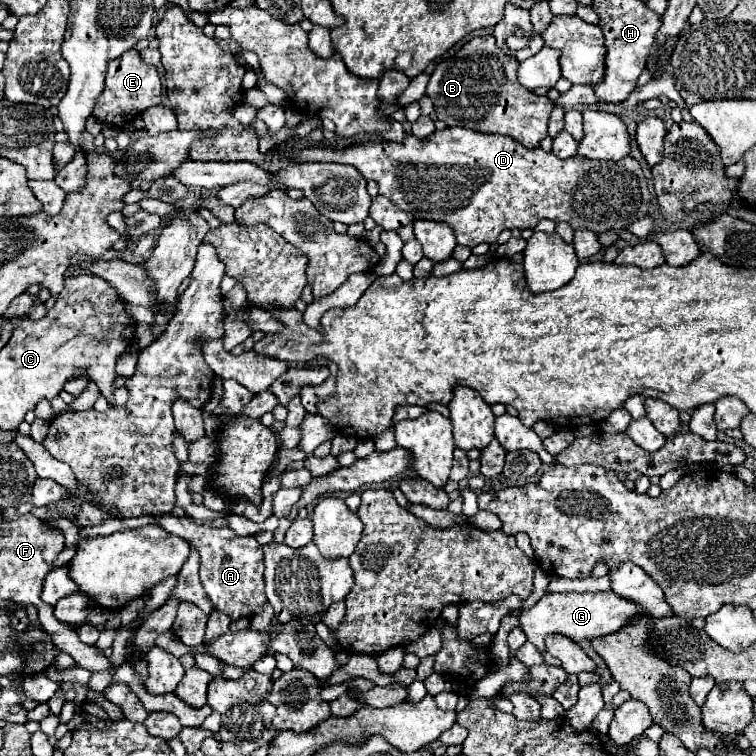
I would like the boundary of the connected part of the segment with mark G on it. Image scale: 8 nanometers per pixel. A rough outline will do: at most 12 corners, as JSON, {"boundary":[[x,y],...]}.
{"boundary":[[612,590],[548,594],[520,628],[540,652],[548,634],[614,634],[638,604]]}

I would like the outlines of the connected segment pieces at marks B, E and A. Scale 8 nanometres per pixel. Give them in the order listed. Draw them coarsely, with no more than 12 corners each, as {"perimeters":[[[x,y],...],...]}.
{"perimeters":[[[494,36],[442,60],[426,94],[448,126],[548,136],[554,104]],[[138,50],[110,62],[92,114],[126,128],[158,106],[156,66]],[[156,516],[200,552],[214,610],[232,620],[266,604],[254,536]]]}

